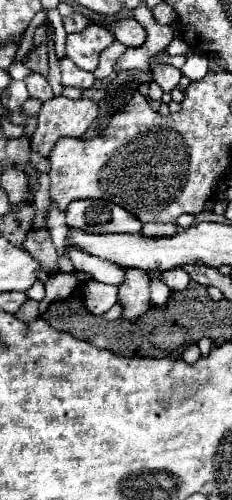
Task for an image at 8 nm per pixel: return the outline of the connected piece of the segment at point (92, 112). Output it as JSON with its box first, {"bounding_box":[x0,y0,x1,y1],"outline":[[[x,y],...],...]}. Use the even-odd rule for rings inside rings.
{"bounding_box":[32,97,98,157],"outline":[[[54,97],[54,99],[50,99],[50,103],[44,103],[40,107],[38,129],[36,129],[36,135],[32,137],[32,149],[38,151],[40,155],[48,157],[60,137],[82,137],[86,133],[86,129],[94,123],[96,117],[98,117],[98,103],[92,99],[74,101],[68,97]]]}

